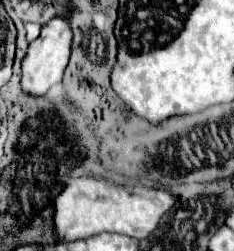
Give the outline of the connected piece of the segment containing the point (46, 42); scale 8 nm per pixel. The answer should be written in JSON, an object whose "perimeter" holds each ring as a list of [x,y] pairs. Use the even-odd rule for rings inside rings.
{"perimeter":[[[54,17],[48,25],[42,27],[40,37],[28,45],[28,51],[22,59],[22,77],[20,77],[22,93],[38,99],[38,97],[44,97],[50,87],[62,81],[62,73],[70,57],[70,43],[72,43],[72,31],[64,17]]]}

